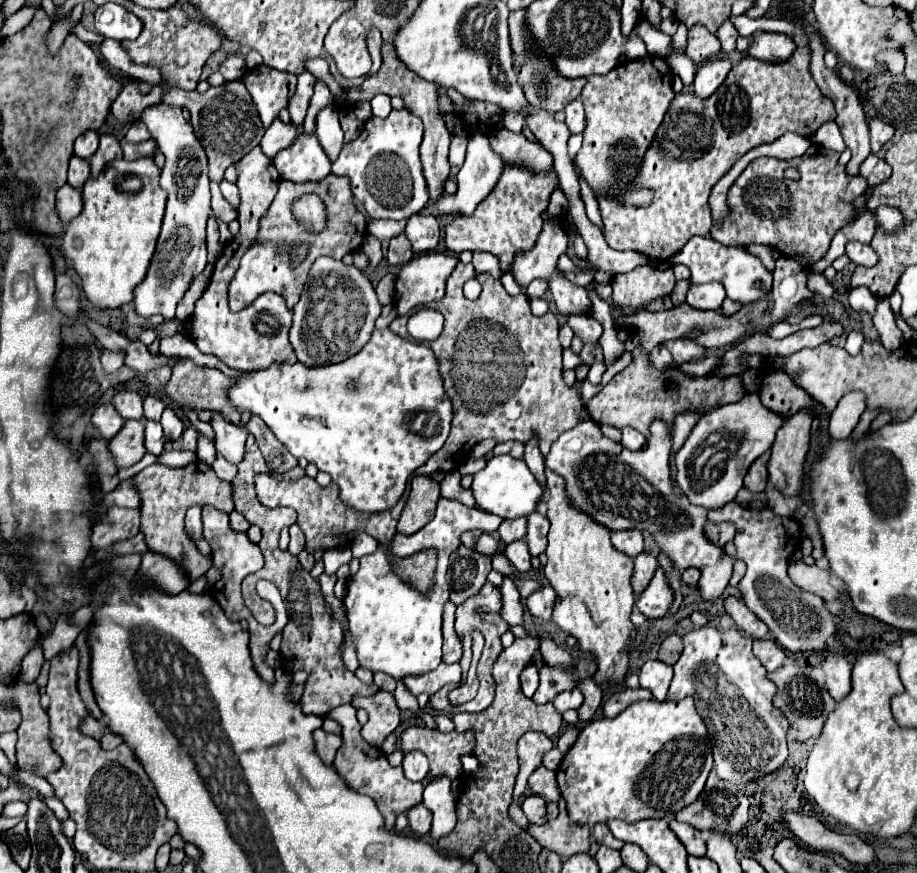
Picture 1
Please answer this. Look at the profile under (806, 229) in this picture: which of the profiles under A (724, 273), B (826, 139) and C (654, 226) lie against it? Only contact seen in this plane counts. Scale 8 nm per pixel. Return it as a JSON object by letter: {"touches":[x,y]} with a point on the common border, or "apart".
{"A":{"touches":[725,244]},"B":{"touches":[826,147]},"C":{"touches":[710,227]}}

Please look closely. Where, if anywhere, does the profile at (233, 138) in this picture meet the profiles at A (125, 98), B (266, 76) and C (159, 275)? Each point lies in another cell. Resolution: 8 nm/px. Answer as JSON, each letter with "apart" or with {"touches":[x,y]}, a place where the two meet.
{"A":{"touches":[162,93]},"B":{"touches":[252,99]},"C":{"touches":[203,148]}}

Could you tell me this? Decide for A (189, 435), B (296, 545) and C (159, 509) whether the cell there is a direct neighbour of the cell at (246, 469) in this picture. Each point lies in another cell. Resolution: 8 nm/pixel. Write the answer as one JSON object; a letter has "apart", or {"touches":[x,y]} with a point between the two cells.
{"A":"apart","B":{"touches":[291,553]},"C":{"touches":[232,496]}}

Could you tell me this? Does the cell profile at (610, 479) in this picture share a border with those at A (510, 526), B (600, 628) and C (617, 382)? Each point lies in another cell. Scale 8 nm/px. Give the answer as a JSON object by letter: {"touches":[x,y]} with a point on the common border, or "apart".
{"A":"apart","B":{"touches":[574,506]},"C":{"touches":[652,422]}}

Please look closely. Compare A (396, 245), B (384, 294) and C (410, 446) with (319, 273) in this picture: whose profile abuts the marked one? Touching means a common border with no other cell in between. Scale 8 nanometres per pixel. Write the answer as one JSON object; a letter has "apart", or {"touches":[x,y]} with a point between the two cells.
{"A":"apart","B":{"touches":[377,297]},"C":{"touches":[339,361]}}

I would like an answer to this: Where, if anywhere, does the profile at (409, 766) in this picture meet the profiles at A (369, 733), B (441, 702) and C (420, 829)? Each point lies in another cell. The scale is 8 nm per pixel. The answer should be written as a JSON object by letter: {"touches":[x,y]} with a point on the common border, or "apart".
{"A":"apart","B":"apart","C":"apart"}

